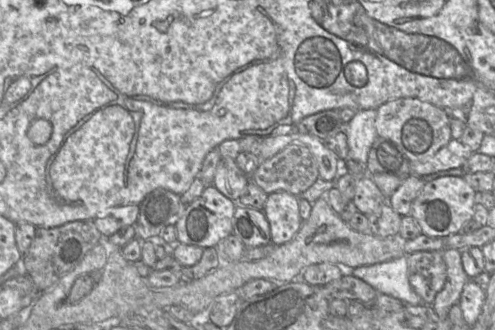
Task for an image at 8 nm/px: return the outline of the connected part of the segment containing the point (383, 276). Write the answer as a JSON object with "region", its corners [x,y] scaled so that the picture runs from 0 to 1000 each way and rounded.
{"region":[[[822,773],[701,818],[752,867],[764,888],[780,891],[812,912],[818,924],[863,924],[832,876],[824,848]]]}

